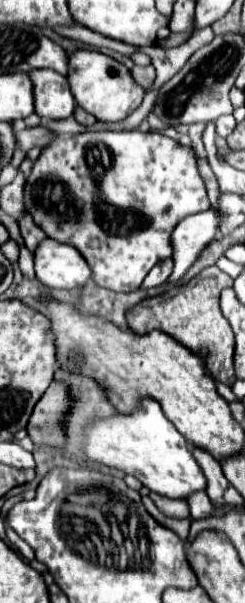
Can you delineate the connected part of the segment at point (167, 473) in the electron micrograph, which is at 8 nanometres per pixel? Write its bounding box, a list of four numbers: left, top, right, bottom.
[85,399,207,499]

